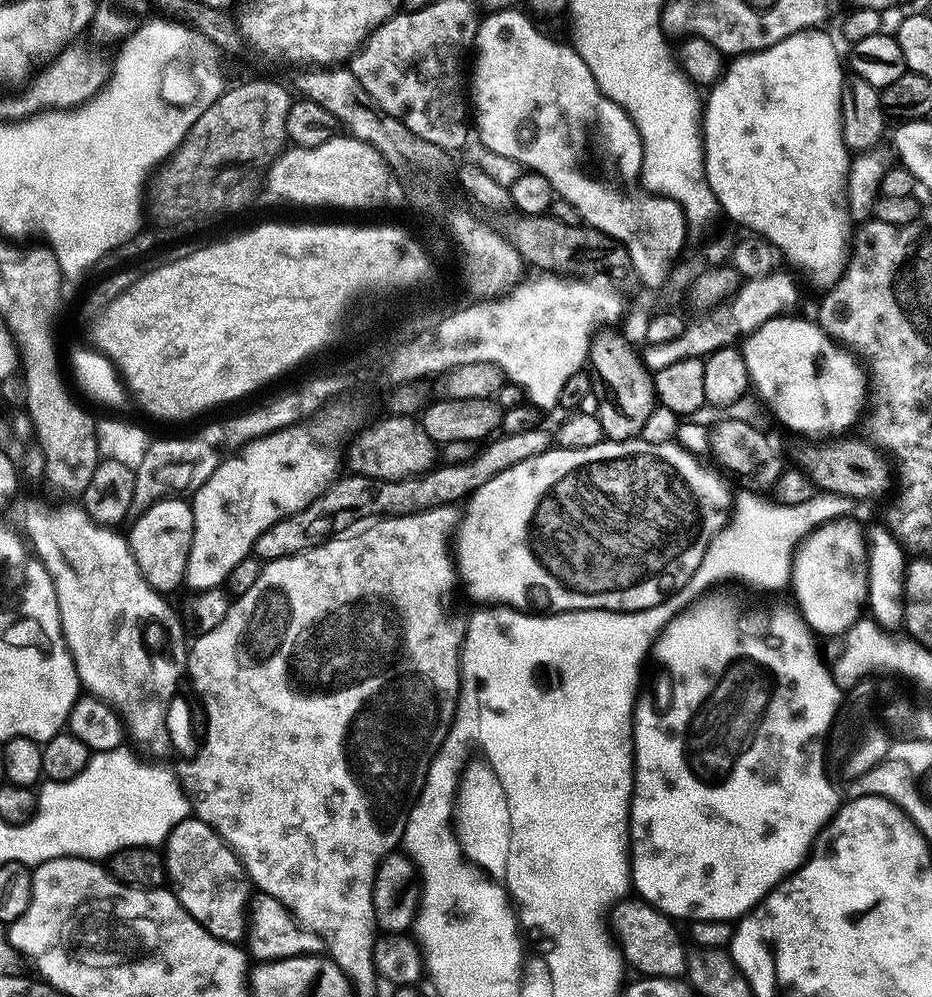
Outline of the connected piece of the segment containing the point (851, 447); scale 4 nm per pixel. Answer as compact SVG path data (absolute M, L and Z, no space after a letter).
M864 438L828 440L825 444L804 444L797 450L796 460L795 463L813 485L828 494L846 496L857 502L867 496L880 496L890 488L889 461Z

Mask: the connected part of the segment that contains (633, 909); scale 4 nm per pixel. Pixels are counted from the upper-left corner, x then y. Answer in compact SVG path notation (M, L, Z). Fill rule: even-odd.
M625 898L610 913L610 928L629 969L637 968L644 978L663 976L680 978L685 975L688 952L680 932L664 913L636 898Z

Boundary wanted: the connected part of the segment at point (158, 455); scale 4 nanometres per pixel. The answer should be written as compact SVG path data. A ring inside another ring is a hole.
M203 438L196 440L160 440L152 444L144 452L140 465L135 465L134 498L132 499L131 515L137 517L159 500L180 498L185 494L195 493L203 486L206 478L214 474L220 465L221 453L210 447Z

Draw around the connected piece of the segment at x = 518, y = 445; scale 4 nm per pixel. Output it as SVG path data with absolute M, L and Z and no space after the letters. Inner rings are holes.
M539 426L521 433L497 435L484 446L485 449L483 447L477 451L470 460L444 462L433 467L431 472L424 472L421 476L411 476L405 480L375 480L374 477L363 474L348 476L345 480L344 477L337 479L336 483L329 486L317 500L310 502L310 506L306 506L298 514L290 514L274 522L270 530L258 534L254 549L255 559L260 559L260 562L281 560L317 548L325 540L337 534L347 533L356 526L351 524L356 524L359 520L409 516L419 512L429 512L432 508L455 505L457 503L455 500L463 501L487 480L509 468L510 465L522 462L526 458L534 458L553 447L553 433L548 433L544 428Z

